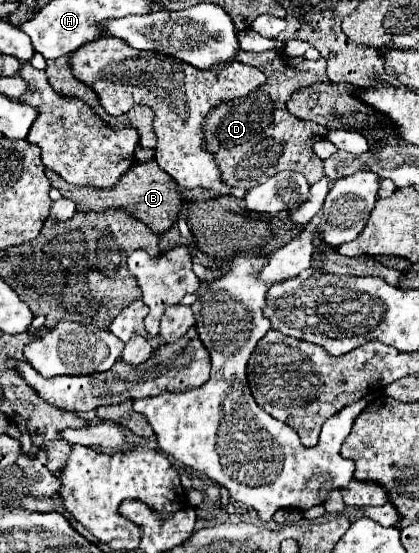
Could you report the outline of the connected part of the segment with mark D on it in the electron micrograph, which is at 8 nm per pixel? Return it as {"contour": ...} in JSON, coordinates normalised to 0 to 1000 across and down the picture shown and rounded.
{"contour":[[[675,90],[647,94],[570,94],[570,112],[613,119],[632,130],[637,148],[618,163],[523,188],[513,203],[494,210],[489,224],[489,257],[494,268],[513,278],[527,318],[547,336],[599,344],[609,333],[656,318],[671,307],[718,311],[737,333],[752,333],[771,318],[771,293],[747,275],[752,250],[776,250],[780,231],[714,217],[685,203],[685,181],[704,159],[728,159],[757,148],[780,148],[776,108],[742,112],[733,105],[695,105]]]}

